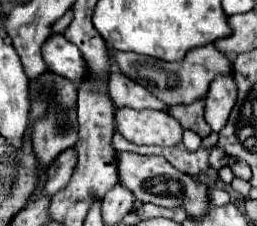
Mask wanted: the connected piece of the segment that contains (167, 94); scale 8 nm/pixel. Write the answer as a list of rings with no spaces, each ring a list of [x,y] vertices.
[[[206,44],[206,46],[190,50],[190,54],[186,54],[186,58],[182,58],[180,62],[164,62],[164,60],[146,58],[146,56],[134,54],[134,52],[114,52],[114,56],[116,56],[120,70],[126,76],[130,76],[130,80],[134,80],[140,86],[144,86],[146,90],[150,90],[156,98],[160,98],[168,106],[192,104],[206,96],[210,82],[216,76],[232,74],[232,62],[214,44]]]

